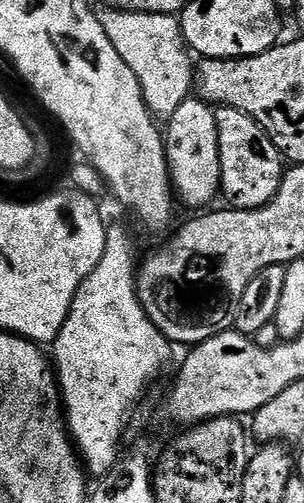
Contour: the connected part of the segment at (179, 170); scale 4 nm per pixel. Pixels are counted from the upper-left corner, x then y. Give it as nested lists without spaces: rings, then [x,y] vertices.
[[[189,96],[178,111],[167,118],[168,130],[163,130],[164,154],[168,160],[168,179],[175,196],[184,205],[200,211],[211,203],[221,192],[220,152],[218,151],[218,123],[216,109],[199,96]]]

